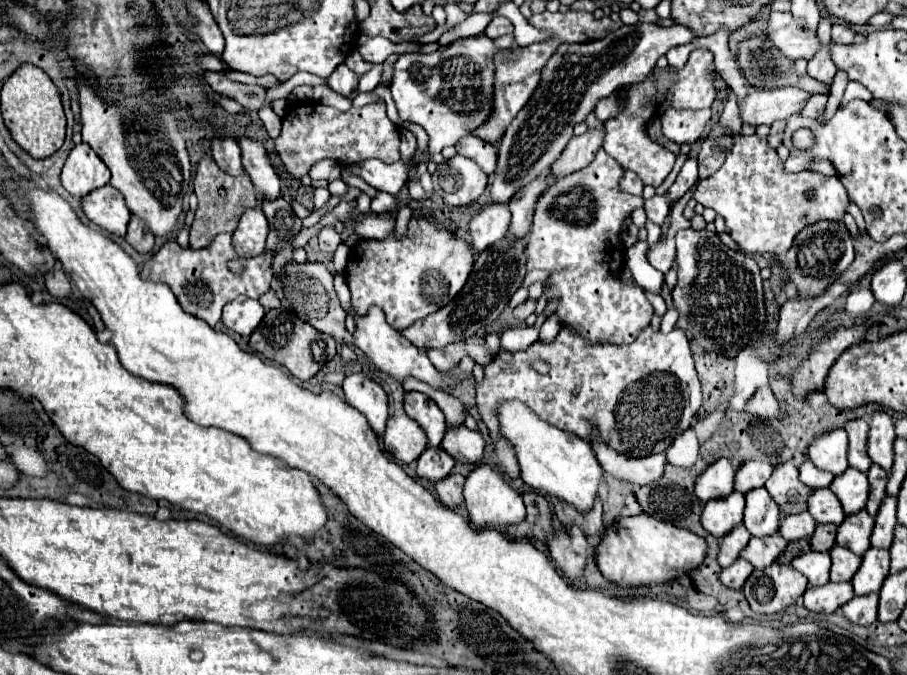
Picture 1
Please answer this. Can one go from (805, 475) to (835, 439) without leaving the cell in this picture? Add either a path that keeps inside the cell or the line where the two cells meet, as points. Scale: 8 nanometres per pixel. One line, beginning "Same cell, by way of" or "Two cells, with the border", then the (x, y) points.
Two cells, with the border (808, 459), (810, 459), (814, 463), (814, 466), (816, 466), (816, 468), (832, 472), (832, 474), (835, 477)

